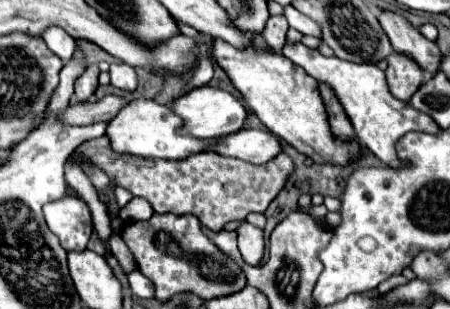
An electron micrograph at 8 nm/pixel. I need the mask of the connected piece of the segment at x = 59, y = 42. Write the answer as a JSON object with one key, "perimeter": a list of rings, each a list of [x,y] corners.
{"perimeter":[[[50,28],[46,30],[46,36],[42,36],[46,46],[62,60],[62,62],[68,62],[72,52],[74,52],[74,46],[76,46],[76,40],[70,38],[70,34],[66,34],[64,30],[58,30],[58,28]]]}

